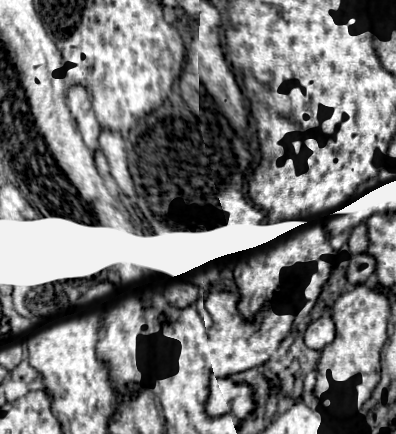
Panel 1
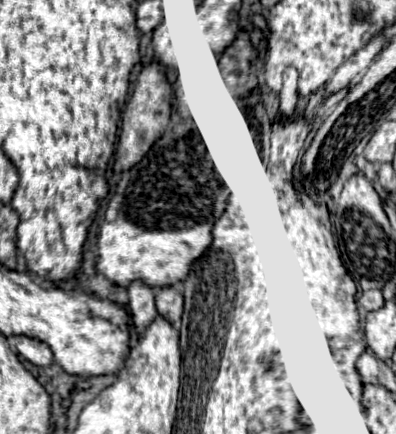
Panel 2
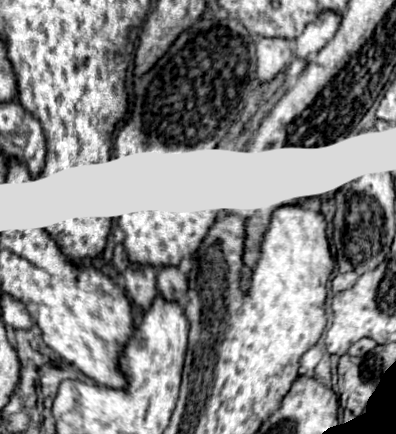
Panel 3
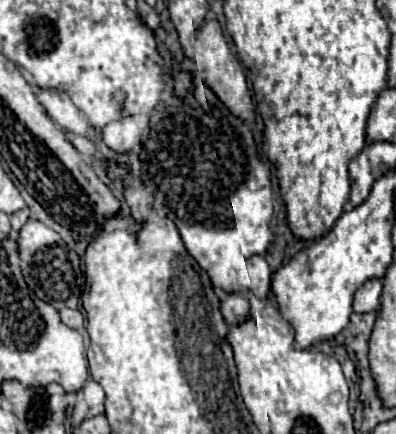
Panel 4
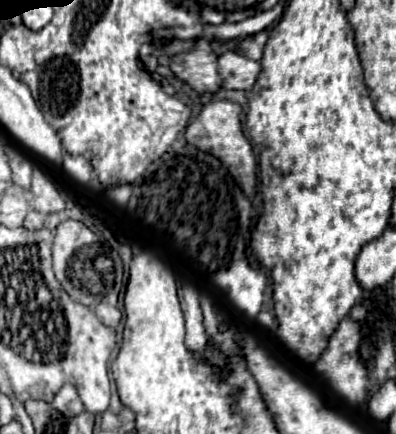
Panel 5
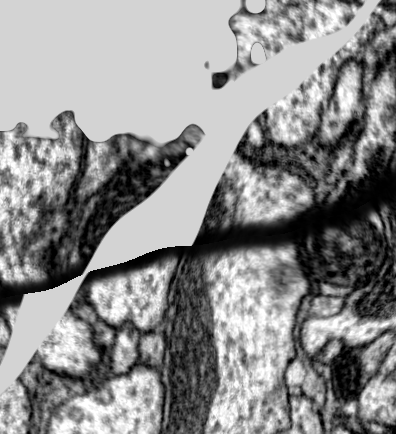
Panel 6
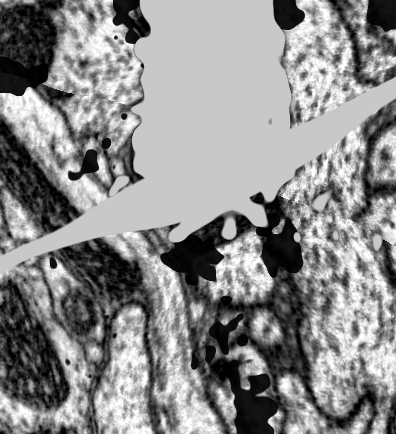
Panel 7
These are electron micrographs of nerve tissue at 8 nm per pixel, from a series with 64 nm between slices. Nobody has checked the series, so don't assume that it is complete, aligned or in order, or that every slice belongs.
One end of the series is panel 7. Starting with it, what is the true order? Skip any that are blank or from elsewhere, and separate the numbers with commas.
7, 1, 5, 3, 4, 2, 6

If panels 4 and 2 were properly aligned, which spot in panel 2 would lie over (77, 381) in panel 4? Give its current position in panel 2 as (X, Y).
(379, 352)

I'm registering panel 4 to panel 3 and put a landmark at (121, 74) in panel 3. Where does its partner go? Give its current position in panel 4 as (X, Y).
(263, 116)

